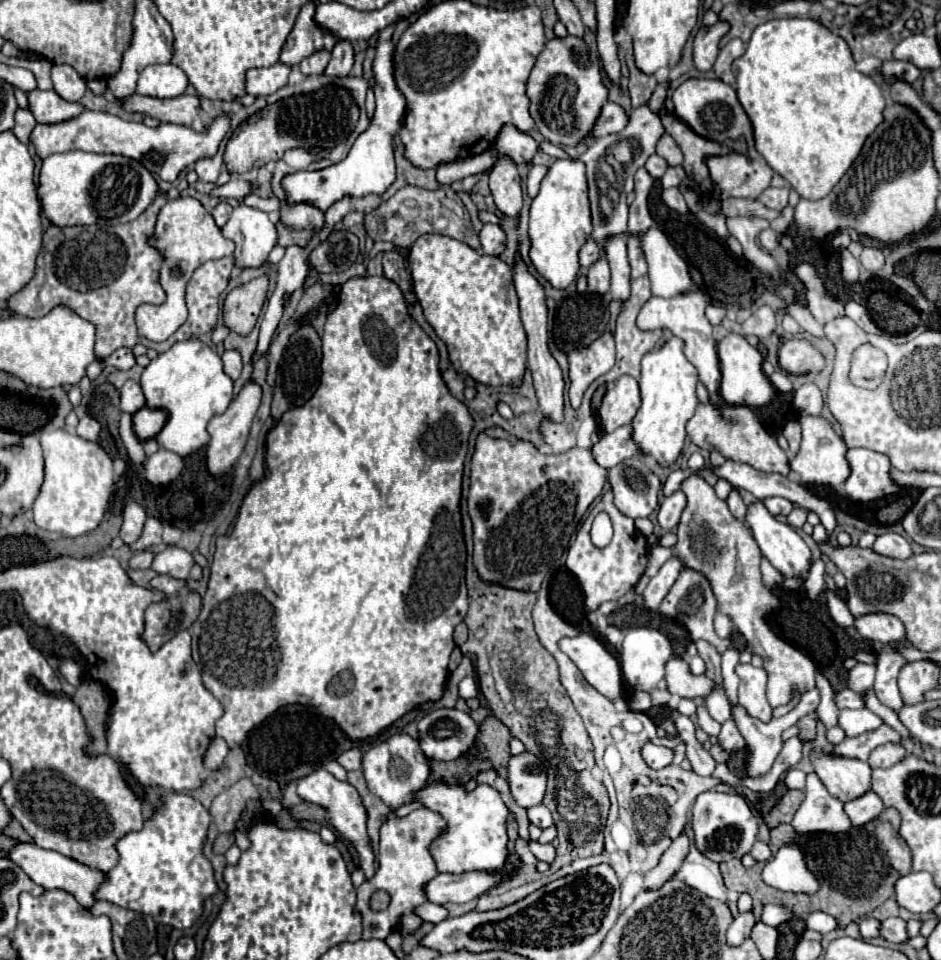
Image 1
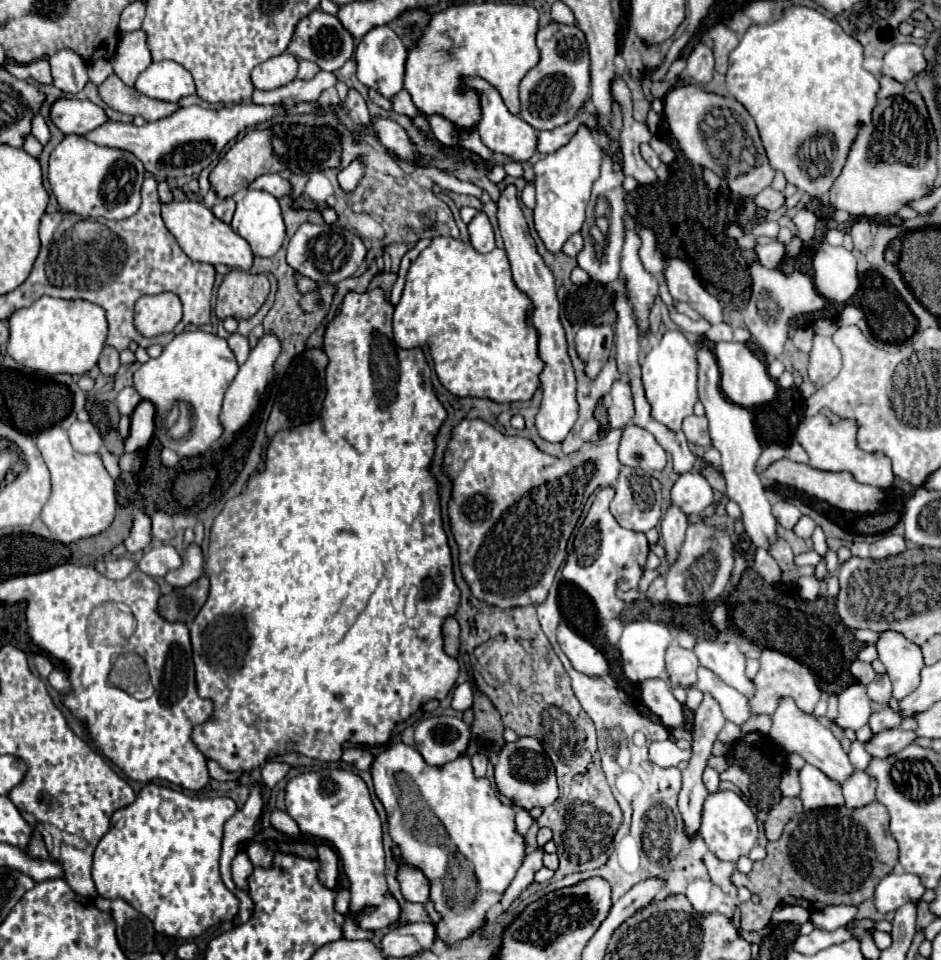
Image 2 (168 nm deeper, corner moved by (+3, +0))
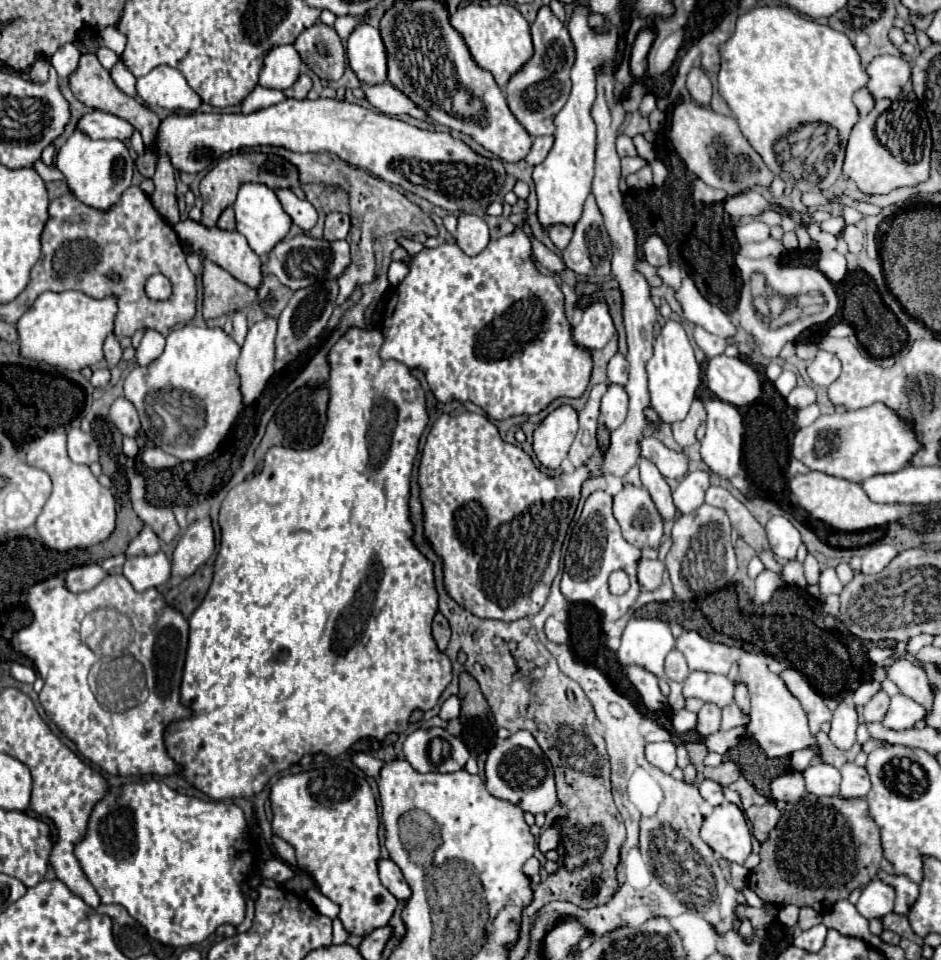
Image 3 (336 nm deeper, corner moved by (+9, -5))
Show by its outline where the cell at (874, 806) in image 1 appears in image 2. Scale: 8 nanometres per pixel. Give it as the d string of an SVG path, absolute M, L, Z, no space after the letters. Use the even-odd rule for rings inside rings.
M854 771L844 783L842 783L846 807L864 807L874 801L876 791L876 779L868 775L866 771Z

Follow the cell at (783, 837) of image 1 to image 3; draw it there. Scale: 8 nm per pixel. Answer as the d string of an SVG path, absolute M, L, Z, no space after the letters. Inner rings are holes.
M806 796L798 802L790 802L780 816L780 822L770 832L768 840L762 842L760 864L750 872L750 888L756 888L760 900L772 902L776 906L794 904L798 908L812 906L818 914L830 912L832 904L846 900L852 890L864 888L880 870L882 862L882 844L880 832L874 824L874 818L868 814L868 804L864 798L846 800L840 796L834 798L814 798Z

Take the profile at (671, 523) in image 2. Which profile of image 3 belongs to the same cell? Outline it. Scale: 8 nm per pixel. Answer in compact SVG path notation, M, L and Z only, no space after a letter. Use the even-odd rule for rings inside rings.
M640 460L640 478L642 478L642 486L650 492L660 516L664 520L676 520L678 510L672 502L670 486L668 486L666 478L658 472L658 468L654 464L650 464L648 460Z

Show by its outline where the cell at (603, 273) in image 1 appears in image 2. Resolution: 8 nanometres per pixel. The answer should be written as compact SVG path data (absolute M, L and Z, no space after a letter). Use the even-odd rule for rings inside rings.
M620 157L620 179L616 179L616 175L612 175L612 167L608 167L608 159L604 159L602 173L592 187L592 197L590 197L590 203L586 209L586 221L582 225L584 247L576 257L576 261L590 275L590 279L604 283L604 285L616 281L618 273L620 273L620 251L622 251L622 243L624 243L624 199L626 199L622 179L624 179L622 157ZM616 187L620 187L620 191L616 191ZM620 195L624 195L624 199L620 199ZM600 219L604 219L602 225L598 225Z

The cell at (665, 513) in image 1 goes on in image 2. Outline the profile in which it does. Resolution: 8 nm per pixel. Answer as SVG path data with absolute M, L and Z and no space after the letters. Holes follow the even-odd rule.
M682 473L676 485L672 487L672 501L686 513L704 511L714 501L714 491L704 475L700 473Z

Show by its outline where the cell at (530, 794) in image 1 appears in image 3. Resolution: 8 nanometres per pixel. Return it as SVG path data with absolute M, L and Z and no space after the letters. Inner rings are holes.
M526 730L512 734L510 738L506 738L490 750L486 760L486 788L492 796L508 800L530 814L548 812L556 804L552 764L534 740L534 736Z

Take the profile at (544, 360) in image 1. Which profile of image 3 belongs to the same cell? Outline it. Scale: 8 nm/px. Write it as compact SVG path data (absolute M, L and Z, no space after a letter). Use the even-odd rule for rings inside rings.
M562 404L550 412L534 430L534 452L538 460L548 468L558 468L566 458L568 448L578 430L578 412Z

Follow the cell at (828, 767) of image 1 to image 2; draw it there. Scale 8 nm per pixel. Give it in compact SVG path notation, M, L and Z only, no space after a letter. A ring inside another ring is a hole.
M780 697L780 703L776 711L772 713L772 727L770 727L768 737L772 737L772 741L780 745L784 751L802 755L806 763L822 769L830 779L836 779L838 783L844 783L844 779L848 779L848 775L854 771L846 751L842 749L840 741L832 735L832 731L826 725L822 725L816 717L798 709L792 697Z

